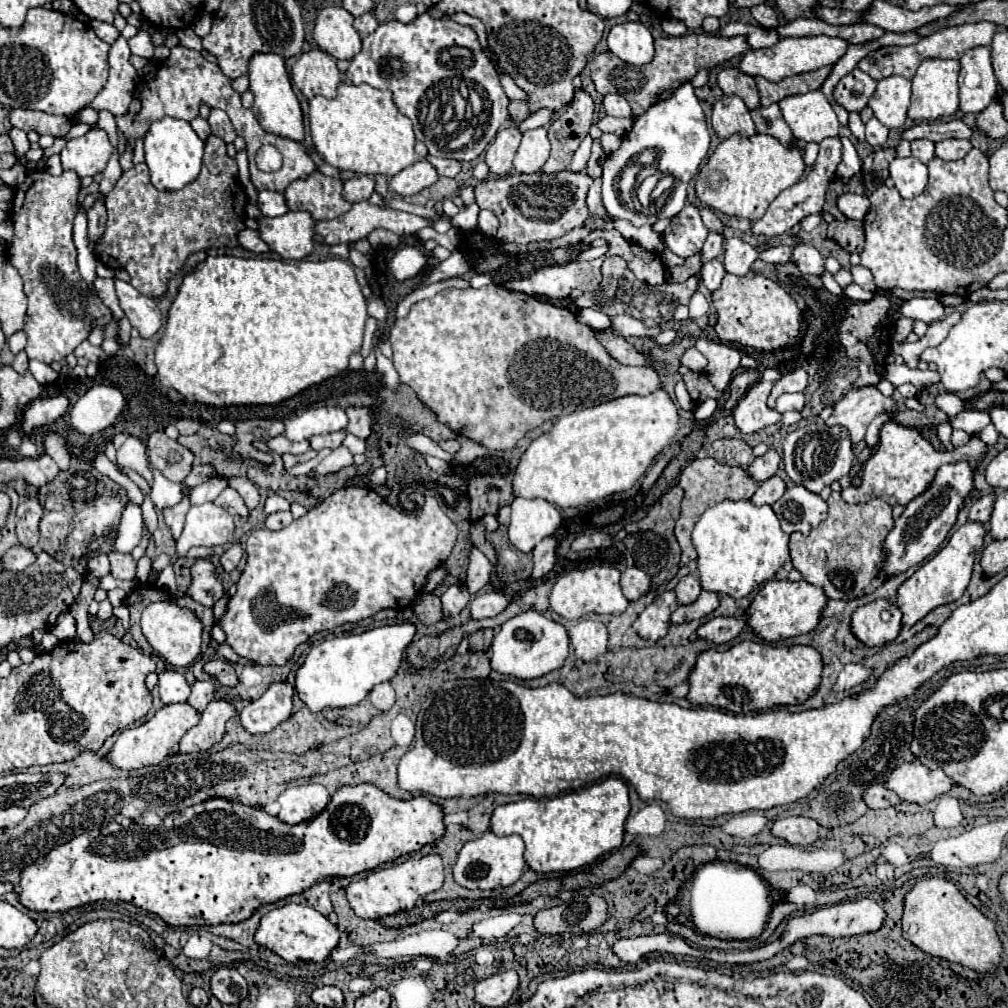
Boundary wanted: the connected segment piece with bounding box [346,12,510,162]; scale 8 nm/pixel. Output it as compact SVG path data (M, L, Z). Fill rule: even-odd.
M428 12L416 16L416 20L410 24L402 24L398 20L380 24L374 34L362 38L362 50L350 60L346 78L352 84L364 82L378 90L390 90L400 112L412 120L416 140L426 144L430 156L472 162L484 154L486 146L494 140L498 128L510 120L510 100L500 86L500 78L494 64L482 52L474 28L434 18ZM476 94L482 100L482 112L474 112L470 106L472 96Z

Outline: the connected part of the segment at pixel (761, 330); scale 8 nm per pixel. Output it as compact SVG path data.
M726 272L720 288L712 292L712 304L718 312L716 334L722 342L736 342L760 352L796 346L802 342L802 334L806 330L804 316L792 296L770 278L764 278L760 274L748 278Z

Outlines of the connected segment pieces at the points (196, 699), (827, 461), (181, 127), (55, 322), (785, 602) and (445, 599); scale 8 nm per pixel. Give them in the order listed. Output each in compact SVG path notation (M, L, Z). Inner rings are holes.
M198 680L192 686L192 694L188 696L188 702L202 712L210 702L214 700L214 682L212 680Z
M810 422L806 426L796 428L790 432L784 440L784 466L786 474L792 478L792 482L802 484L810 492L820 494L824 486L830 486L834 480L840 480L846 476L854 462L854 448L850 432L844 426L826 426L824 422ZM838 444L838 448L834 448Z
M162 118L158 122L150 124L150 130L144 136L144 152L146 152L146 164L150 168L150 180L156 190L160 192L176 192L196 180L200 166L202 166L202 154L204 154L204 142L198 138L198 134L192 130L192 126L178 118Z
M46 170L28 172L26 180L14 190L12 224L14 238L8 248L8 260L18 268L28 298L26 326L28 358L46 364L64 360L94 328L106 328L114 316L100 298L82 280L76 264L76 248L72 242L72 220L78 208L82 180L74 170L52 176Z
M770 580L756 594L748 608L748 624L754 628L758 636L768 642L778 642L790 636L800 636L812 632L822 618L822 610L828 604L828 596L820 586L812 586L806 580L790 582L790 580Z
M454 584L450 586L444 594L442 594L442 610L444 610L444 616L450 618L450 616L456 616L462 608L466 608L470 602L470 592L466 586L460 586L460 584Z

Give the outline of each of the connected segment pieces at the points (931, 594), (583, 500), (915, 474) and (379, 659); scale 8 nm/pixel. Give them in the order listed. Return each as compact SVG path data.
M966 522L960 526L948 540L948 544L932 558L928 560L922 568L918 568L900 588L898 588L898 608L902 610L904 626L914 626L918 620L922 620L930 610L950 604L958 600L964 592L966 586L972 578L972 568L974 568L974 558L976 552L982 550L984 546L984 536L986 528L980 522Z
M660 388L648 396L622 396L612 402L604 402L592 408L576 410L560 416L550 432L534 438L528 450L522 454L514 472L512 488L518 498L544 498L560 508L576 508L600 500L608 494L630 490L638 478L646 472L652 460L670 444L678 430L678 414L670 396Z
M888 420L880 430L878 450L864 464L862 484L856 486L856 488L854 486L844 488L842 498L848 504L866 502L870 498L882 498L892 506L896 506L896 504L906 506L912 498L916 498L918 494L922 494L926 490L926 486L934 478L934 472L936 472L938 466L942 466L946 462L968 460L976 468L976 462L986 452L988 452L988 448L986 448L986 444L982 444L982 440L978 440L978 436L972 436L966 446L954 448L952 452L940 452L940 450L934 450L934 446L928 440L924 440L922 434L916 428L908 428L908 426L902 426L894 420Z
M406 622L400 626L380 626L362 634L324 640L310 650L304 664L296 672L296 692L300 700L312 712L360 704L376 684L390 680L398 672L404 650L410 646L414 634L416 624Z

